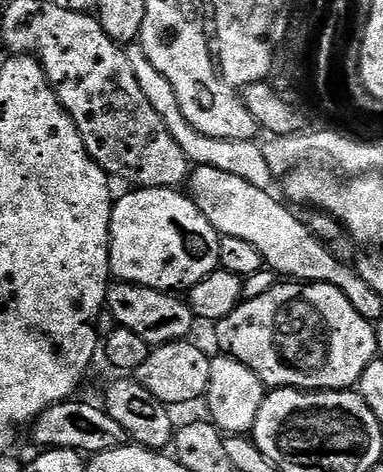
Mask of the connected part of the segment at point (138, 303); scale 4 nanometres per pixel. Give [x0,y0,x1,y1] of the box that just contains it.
[105,284,197,347]

